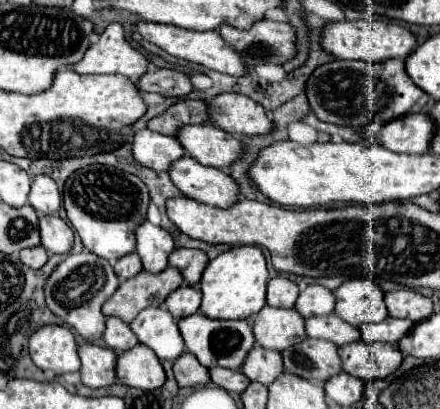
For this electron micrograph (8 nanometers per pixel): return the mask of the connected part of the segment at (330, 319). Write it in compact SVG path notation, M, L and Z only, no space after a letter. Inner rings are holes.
M335 313L323 315L323 317L311 317L311 319L305 321L305 327L307 327L307 335L309 337L331 341L337 347L343 347L347 343L353 343L353 341L361 339L359 329L353 327L353 325L347 325Z

